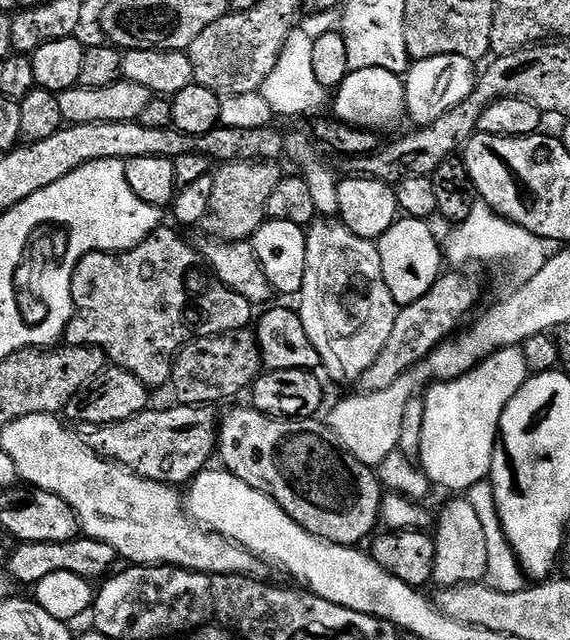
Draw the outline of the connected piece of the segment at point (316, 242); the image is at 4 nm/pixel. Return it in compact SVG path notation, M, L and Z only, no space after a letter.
M327 218L310 225L306 233L305 282L297 293L297 311L305 326L305 334L309 334L309 342L313 342L313 350L317 350L322 371L327 371L343 384L350 380L362 381L365 370L369 370L369 366L377 362L377 354L385 350L385 342L389 342L389 334L393 334L393 322L397 322L401 307L393 294L389 294L389 286L385 286L385 270L381 270L378 243L357 238L357 234L341 222Z

